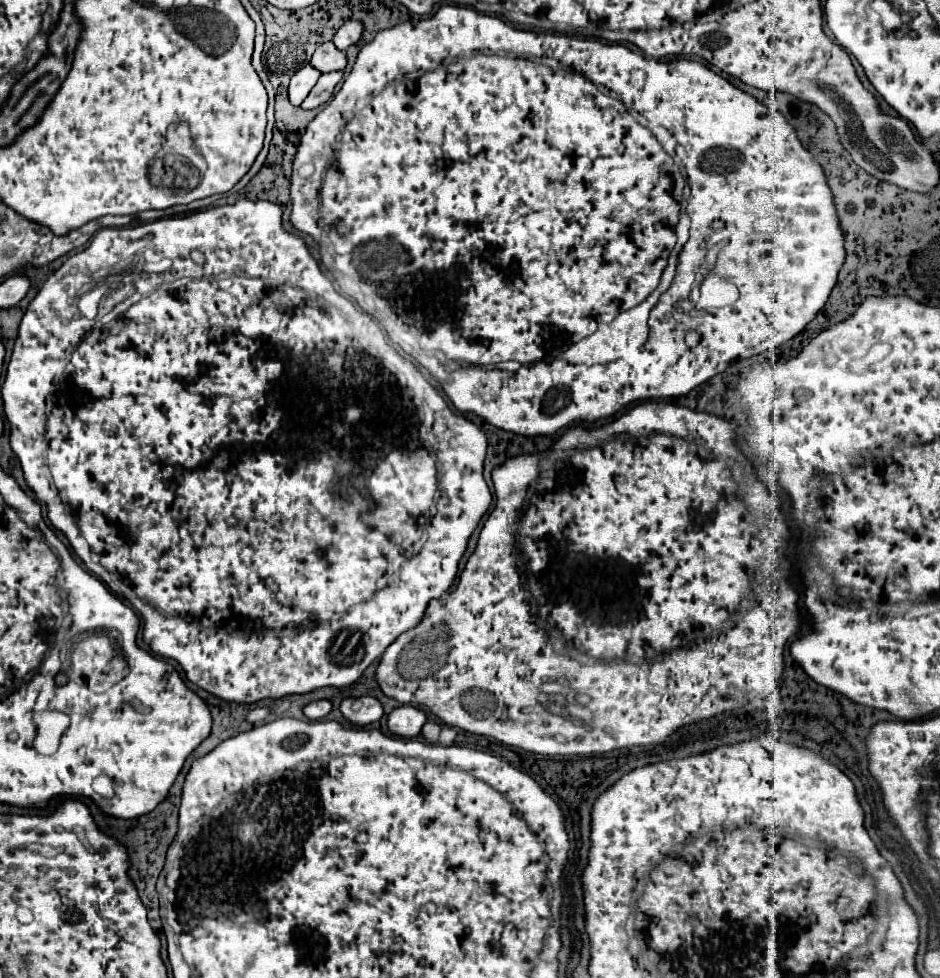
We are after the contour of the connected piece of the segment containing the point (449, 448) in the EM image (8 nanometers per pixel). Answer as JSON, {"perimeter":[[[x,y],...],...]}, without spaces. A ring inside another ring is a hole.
{"perimeter":[[[240,200],[240,202],[236,202],[236,204],[228,204],[228,206],[220,206],[220,208],[210,208],[210,210],[204,210],[204,212],[198,212],[198,214],[192,214],[192,216],[182,216],[182,217],[174,217],[174,218],[173,218],[173,217],[170,217],[170,218],[168,218],[168,219],[159,219],[159,220],[156,220],[156,221],[153,221],[153,222],[149,222],[149,223],[145,223],[145,224],[141,224],[141,225],[138,225],[138,226],[125,226],[125,227],[119,227],[119,228],[118,228],[118,227],[106,227],[106,228],[102,228],[102,229],[100,229],[100,230],[99,230],[99,231],[98,231],[98,232],[97,232],[97,233],[96,233],[96,234],[95,234],[95,235],[94,235],[94,238],[92,238],[92,241],[91,241],[91,242],[90,242],[90,243],[89,243],[89,245],[88,245],[88,247],[87,247],[87,248],[85,248],[85,249],[84,249],[84,250],[82,250],[82,251],[79,251],[79,252],[77,252],[77,253],[76,253],[76,254],[75,254],[75,255],[72,255],[72,256],[69,256],[69,257],[68,257],[68,258],[67,258],[67,260],[66,260],[66,261],[65,261],[65,262],[64,262],[64,264],[63,264],[63,265],[62,265],[62,266],[61,266],[61,268],[59,268],[59,269],[58,269],[58,270],[57,270],[57,271],[55,271],[55,272],[54,272],[54,273],[53,273],[53,274],[52,274],[52,275],[51,275],[51,276],[50,276],[50,277],[49,277],[49,278],[48,278],[48,279],[47,279],[47,280],[46,280],[46,281],[45,281],[45,282],[44,282],[44,283],[43,283],[43,285],[42,285],[42,286],[41,286],[41,288],[40,288],[40,292],[38,292],[38,294],[36,294],[36,298],[34,298],[34,300],[32,300],[32,302],[30,302],[30,304],[28,304],[28,310],[26,310],[26,314],[24,314],[24,318],[22,318],[22,324],[20,324],[20,332],[18,332],[18,338],[16,338],[16,344],[14,344],[14,354],[12,354],[12,358],[10,358],[10,364],[8,364],[8,370],[6,370],[6,378],[4,378],[4,384],[2,384],[2,398],[4,398],[4,412],[6,412],[6,418],[8,418],[8,420],[10,420],[10,426],[12,426],[12,434],[10,434],[10,444],[12,444],[12,450],[14,450],[14,452],[16,452],[16,456],[18,456],[18,458],[20,458],[20,464],[22,464],[22,470],[24,470],[24,480],[26,480],[26,484],[28,484],[28,486],[30,486],[30,488],[32,488],[32,490],[34,490],[34,494],[36,494],[36,496],[38,496],[38,500],[40,500],[40,502],[46,502],[46,506],[48,506],[48,520],[50,520],[50,522],[52,522],[52,526],[54,526],[54,528],[56,528],[56,530],[60,530],[60,532],[62,532],[62,534],[64,534],[64,536],[66,536],[66,538],[68,538],[68,542],[70,542],[70,546],[72,546],[72,550],[74,550],[74,552],[76,552],[76,556],[78,556],[78,558],[80,558],[80,560],[82,560],[82,562],[84,562],[84,564],[86,564],[86,568],[88,568],[88,570],[90,570],[90,572],[92,572],[92,574],[94,574],[94,576],[98,576],[98,578],[100,578],[100,580],[102,580],[102,582],[106,582],[106,586],[108,586],[108,588],[110,588],[110,590],[112,590],[112,592],[116,592],[116,594],[118,594],[118,596],[122,596],[122,598],[126,598],[126,600],[128,600],[128,602],[130,602],[130,604],[132,604],[132,606],[134,606],[134,608],[136,608],[136,610],[138,610],[138,612],[140,612],[140,616],[142,616],[142,620],[144,620],[144,630],[142,630],[142,640],[144,640],[144,642],[146,642],[146,644],[148,644],[148,646],[150,646],[150,648],[152,648],[152,650],[154,650],[154,652],[156,652],[156,654],[160,654],[160,656],[162,656],[162,658],[172,658],[172,660],[176,660],[176,662],[178,662],[178,664],[180,664],[180,666],[182,666],[182,670],[184,670],[184,672],[186,672],[186,678],[188,678],[188,680],[190,680],[190,682],[192,682],[192,684],[196,684],[196,686],[200,686],[200,688],[204,688],[204,690],[206,690],[206,692],[210,692],[210,694],[214,694],[214,696],[218,696],[218,698],[224,698],[224,700],[232,700],[232,702],[242,702],[242,704],[254,704],[254,702],[258,702],[258,700],[264,700],[264,698],[282,698],[282,696],[286,696],[286,694],[306,694],[306,692],[310,692],[310,690],[316,690],[316,688],[324,688],[324,686],[350,686],[350,684],[354,684],[354,682],[356,682],[356,680],[358,680],[358,678],[360,678],[360,676],[362,676],[362,672],[364,672],[364,670],[366,670],[366,668],[368,668],[368,666],[370,666],[370,664],[372,664],[372,662],[374,662],[374,660],[376,660],[376,658],[380,658],[380,656],[382,656],[382,652],[384,652],[384,650],[386,650],[386,648],[388,648],[388,646],[390,646],[390,644],[392,644],[392,642],[394,642],[394,640],[396,640],[396,638],[398,638],[398,636],[400,636],[400,634],[402,634],[402,632],[406,632],[406,630],[410,630],[410,628],[414,628],[414,626],[416,626],[416,624],[418,624],[418,622],[420,622],[420,620],[422,620],[422,618],[424,618],[424,612],[426,612],[426,606],[428,606],[428,602],[430,602],[430,600],[434,600],[434,598],[440,598],[440,596],[442,596],[442,594],[444,594],[444,592],[448,592],[448,588],[450,588],[450,586],[452,586],[452,582],[454,582],[454,578],[456,578],[456,572],[458,572],[458,562],[460,562],[460,558],[462,558],[462,554],[464,554],[464,550],[466,550],[466,544],[468,544],[468,538],[470,538],[470,534],[472,534],[472,532],[474,532],[474,530],[476,530],[476,526],[478,526],[478,522],[480,522],[480,518],[482,518],[482,514],[484,514],[484,512],[486,512],[486,510],[488,510],[488,508],[490,508],[490,502],[492,502],[492,496],[490,496],[490,490],[488,490],[488,484],[486,484],[486,482],[484,482],[484,478],[482,478],[482,466],[484,466],[484,458],[486,458],[486,453],[487,453],[487,448],[488,448],[488,440],[487,440],[487,438],[486,438],[486,434],[484,434],[484,430],[482,430],[482,428],[480,428],[480,426],[476,426],[476,424],[474,424],[474,422],[470,422],[470,420],[468,420],[468,418],[464,418],[464,416],[460,416],[460,414],[456,414],[456,412],[454,412],[454,410],[452,410],[452,408],[450,408],[450,406],[448,406],[448,404],[446,404],[446,400],[444,400],[444,398],[442,398],[442,396],[440,396],[440,392],[438,392],[438,390],[436,390],[436,388],[434,388],[434,386],[432,386],[432,384],[430,384],[430,382],[429,382],[429,379],[430,379],[430,378],[431,378],[431,379],[433,379],[433,378],[432,378],[432,376],[431,376],[431,374],[430,374],[430,372],[429,372],[429,371],[428,371],[428,370],[427,370],[427,369],[426,369],[426,368],[425,368],[425,367],[424,367],[424,366],[422,366],[422,365],[419,365],[419,364],[418,364],[418,362],[417,362],[417,361],[413,361],[413,360],[414,360],[414,358],[418,358],[418,362],[419,362],[419,363],[420,363],[420,360],[440,360],[440,362],[442,362],[442,364],[444,364],[444,370],[446,370],[446,372],[454,372],[454,370],[458,370],[458,368],[470,368],[470,366],[475,366],[475,365],[472,365],[472,364],[470,364],[470,363],[469,363],[469,364],[468,364],[468,367],[464,367],[464,366],[462,366],[462,364],[465,364],[465,362],[462,362],[462,361],[459,361],[459,360],[448,360],[448,358],[446,358],[446,354],[444,354],[444,352],[440,352],[440,350],[438,350],[438,352],[436,352],[436,354],[428,354],[428,352],[422,352],[422,350],[412,350],[412,348],[408,348],[408,350],[406,350],[406,348],[402,348],[402,346],[400,346],[400,344],[394,344],[394,342],[392,342],[392,340],[390,340],[390,336],[388,336],[388,332],[386,332],[386,328],[384,328],[384,326],[382,326],[382,322],[378,322],[378,320],[374,320],[374,316],[372,316],[372,314],[370,314],[370,312],[364,312],[364,310],[362,310],[362,308],[360,308],[360,304],[358,304],[358,302],[356,302],[356,300],[354,300],[354,298],[352,298],[352,296],[348,296],[348,294],[344,294],[344,292],[342,292],[342,288],[340,288],[340,286],[339,286],[339,290],[337,290],[337,289],[336,289],[336,288],[335,288],[335,287],[334,287],[334,284],[333,284],[333,282],[332,282],[332,278],[331,278],[331,276],[330,276],[330,275],[329,275],[329,274],[328,274],[328,273],[326,273],[326,272],[325,272],[325,271],[322,271],[322,270],[320,270],[320,266],[318,266],[318,260],[316,260],[316,258],[314,258],[314,256],[312,256],[312,254],[310,254],[310,250],[308,250],[308,246],[306,246],[306,242],[304,242],[304,240],[302,240],[302,238],[300,238],[300,236],[296,236],[296,234],[290,234],[290,232],[288,232],[288,230],[284,230],[284,226],[282,226],[282,208],[280,208],[280,206],[278,206],[278,204],[274,204],[274,202],[266,202],[266,200]],[[149,248],[156,248],[156,250],[158,250],[158,252],[162,252],[162,254],[166,254],[166,256],[168,256],[168,258],[170,258],[170,260],[172,260],[172,262],[174,262],[174,270],[182,270],[182,276],[192,276],[192,278],[186,278],[186,277],[183,277],[183,278],[181,278],[181,279],[177,279],[177,281],[178,281],[178,283],[180,283],[180,286],[179,286],[179,287],[177,287],[177,286],[176,286],[176,285],[175,285],[175,283],[176,283],[176,282],[177,282],[177,281],[176,281],[176,279],[173,279],[173,281],[172,281],[172,282],[173,282],[173,283],[172,283],[172,286],[171,286],[171,284],[170,284],[170,282],[169,282],[169,283],[163,283],[163,284],[162,284],[162,285],[161,285],[161,286],[160,286],[160,287],[159,287],[159,288],[158,288],[158,290],[157,290],[157,291],[160,291],[160,292],[152,292],[152,294],[148,294],[148,296],[147,296],[147,295],[145,295],[145,296],[146,296],[146,298],[142,298],[142,300],[140,300],[140,302],[136,302],[136,304],[134,304],[134,306],[130,306],[130,308],[128,308],[128,307],[129,307],[129,306],[128,306],[128,305],[127,305],[127,304],[126,304],[126,301],[125,301],[125,302],[116,302],[116,300],[117,300],[117,301],[118,301],[118,300],[119,300],[119,297],[121,297],[121,299],[123,299],[123,295],[122,295],[122,293],[121,293],[121,295],[120,295],[120,296],[119,296],[119,294],[118,294],[118,297],[114,297],[114,296],[115,296],[115,295],[114,295],[114,293],[111,293],[111,294],[109,294],[109,295],[108,295],[108,296],[107,296],[107,297],[106,297],[106,298],[104,298],[104,299],[102,299],[102,301],[101,301],[101,303],[100,303],[100,304],[99,304],[99,307],[98,307],[98,311],[99,311],[99,313],[98,313],[98,315],[97,315],[97,317],[103,317],[103,318],[104,318],[104,317],[105,317],[105,320],[103,320],[103,323],[104,323],[104,322],[105,322],[105,321],[106,321],[106,320],[107,320],[107,319],[110,319],[110,320],[112,320],[112,319],[114,319],[114,320],[113,320],[113,321],[111,321],[111,332],[108,332],[108,331],[105,331],[105,333],[103,333],[103,334],[105,334],[105,335],[103,335],[103,336],[90,336],[90,334],[96,334],[96,332],[98,332],[98,328],[110,328],[110,322],[108,322],[108,324],[100,324],[100,322],[90,322],[90,320],[88,320],[88,318],[86,318],[86,316],[82,316],[82,312],[80,312],[80,310],[78,310],[78,306],[76,306],[76,291],[77,291],[77,290],[78,290],[78,288],[79,288],[79,287],[78,287],[78,286],[77,286],[77,280],[76,280],[76,278],[74,278],[74,277],[75,277],[75,275],[76,275],[76,274],[77,274],[77,273],[79,273],[79,272],[81,272],[81,273],[83,273],[83,274],[84,274],[84,275],[85,275],[85,280],[86,280],[86,279],[87,279],[87,281],[89,281],[89,280],[90,280],[90,281],[91,281],[91,279],[92,279],[92,278],[94,278],[94,277],[95,277],[95,273],[96,273],[96,272],[100,272],[100,279],[101,279],[101,281],[103,281],[103,280],[105,280],[105,279],[106,279],[106,278],[105,278],[105,277],[107,277],[107,276],[109,276],[109,275],[114,275],[114,274],[118,274],[118,273],[120,273],[120,272],[122,272],[122,271],[125,271],[125,270],[126,270],[126,271],[127,271],[127,270],[130,270],[130,269],[131,269],[131,267],[132,267],[132,263],[133,263],[133,259],[131,259],[131,257],[133,257],[133,256],[135,256],[135,255],[138,255],[138,254],[140,254],[140,253],[141,253],[141,252],[140,252],[140,251],[141,251],[141,250],[142,250],[142,251],[144,251],[144,252],[145,252],[145,251],[146,251],[146,250],[147,250],[147,251],[148,251],[148,249],[149,249]],[[192,250],[200,250],[200,252],[202,252],[202,254],[204,254],[204,256],[208,256],[208,258],[206,258],[206,264],[204,264],[204,266],[196,266],[196,264],[192,264],[192,260],[190,260],[190,258],[182,258],[182,256],[190,256],[190,252],[192,252]],[[105,301],[106,301],[106,302],[107,302],[107,304],[108,304],[108,305],[107,305],[107,306],[110,306],[110,307],[111,307],[111,309],[112,309],[112,310],[111,310],[111,311],[110,311],[110,308],[109,308],[109,309],[106,309],[106,310],[105,310],[105,309],[102,309],[102,308],[101,308],[101,306],[103,306],[103,305],[101,305],[101,304],[106,304],[106,302],[105,302]],[[62,450],[64,450],[64,452],[68,452],[68,460],[64,460],[64,458],[62,458]],[[338,458],[342,458],[342,474],[340,474],[340,476],[338,476]]]}

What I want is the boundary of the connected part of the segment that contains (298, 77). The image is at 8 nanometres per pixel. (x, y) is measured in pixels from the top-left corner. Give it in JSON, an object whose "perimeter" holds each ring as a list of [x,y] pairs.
{"perimeter":[[[306,64],[304,68],[300,68],[292,80],[290,80],[290,86],[288,86],[288,98],[294,106],[300,106],[302,100],[308,96],[308,92],[314,88],[314,84],[318,82],[318,78],[322,76],[320,70],[314,70],[314,66]]]}

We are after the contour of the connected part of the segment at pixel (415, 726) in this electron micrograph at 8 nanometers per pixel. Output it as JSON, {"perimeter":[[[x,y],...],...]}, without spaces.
{"perimeter":[[[400,706],[388,716],[388,730],[402,738],[416,738],[420,736],[422,726],[426,724],[428,716],[422,708],[416,706]]]}

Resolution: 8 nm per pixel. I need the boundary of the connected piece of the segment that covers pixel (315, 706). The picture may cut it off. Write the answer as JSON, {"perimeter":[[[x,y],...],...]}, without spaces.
{"perimeter":[[[314,700],[310,704],[304,706],[304,714],[310,720],[322,720],[324,716],[328,716],[332,710],[332,702],[330,700]]]}

